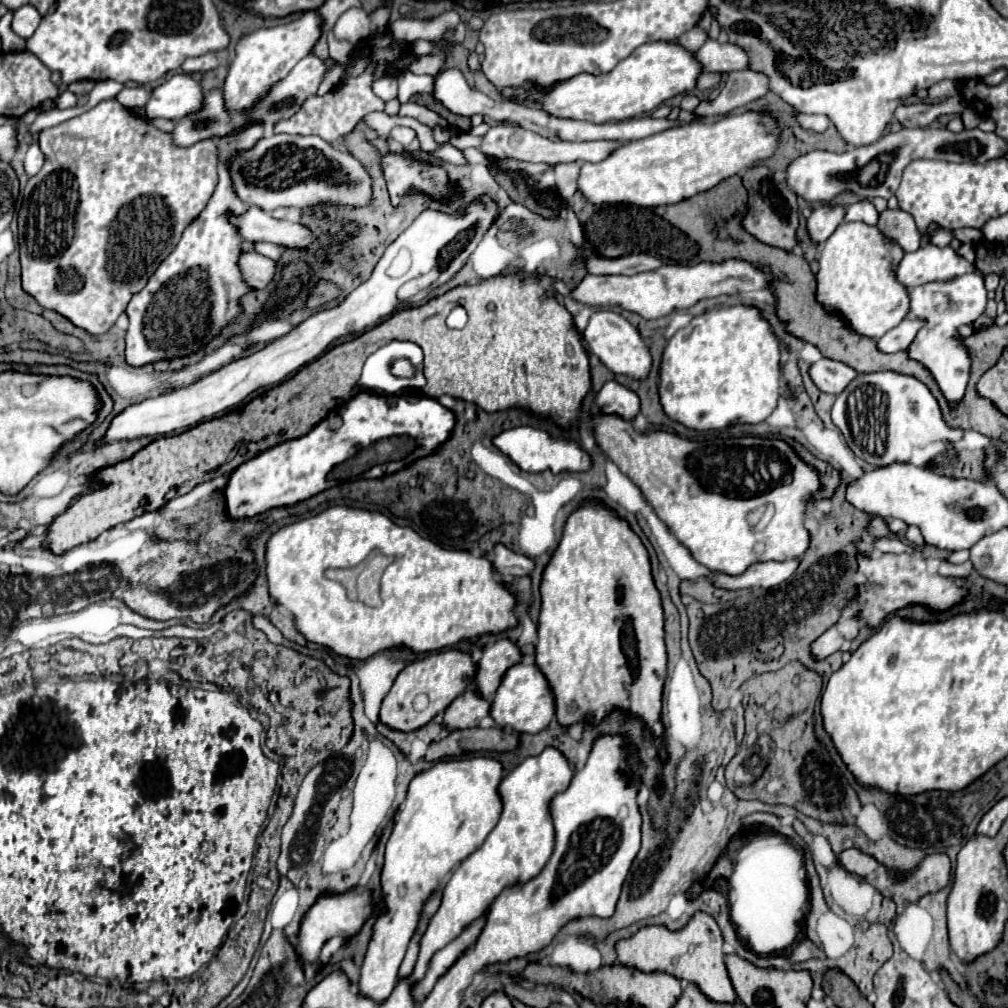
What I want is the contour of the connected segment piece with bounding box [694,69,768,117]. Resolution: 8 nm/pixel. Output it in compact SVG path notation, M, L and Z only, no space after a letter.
M748 69L730 71L726 85L720 89L720 95L712 103L702 101L694 113L702 115L702 117L726 115L732 109L748 105L750 101L754 101L766 93L768 93L768 79L762 73L748 71Z

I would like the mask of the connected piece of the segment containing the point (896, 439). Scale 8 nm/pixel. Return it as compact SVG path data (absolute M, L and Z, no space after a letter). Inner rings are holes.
M894 371L858 373L852 385L848 385L848 389L844 389L844 393L836 397L832 405L832 421L842 431L852 453L876 467L908 463L914 449L944 439L956 441L956 445L962 447L962 457L970 457L972 465L976 467L980 461L980 453L988 443L986 437L980 433L966 435L960 429L950 427L944 421L940 405L928 387L916 377L900 375ZM876 425L886 425L886 441L882 453L876 453Z

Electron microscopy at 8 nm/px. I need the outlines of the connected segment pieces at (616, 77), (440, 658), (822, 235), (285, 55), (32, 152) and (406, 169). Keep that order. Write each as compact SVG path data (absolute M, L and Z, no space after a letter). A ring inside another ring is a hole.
M656 41L656 43L648 43L638 47L630 57L626 57L624 61L620 61L620 65L616 65L614 71L606 73L606 75L592 75L592 73L578 73L572 79L566 81L556 81L552 87L542 89L536 83L532 83L530 87L502 87L500 95L504 99L516 99L516 101L534 101L542 105L542 111L552 115L552 117L560 117L560 119L582 119L582 121L590 121L590 123L608 123L608 121L626 121L632 117L640 117L644 113L652 113L660 103L672 99L678 93L684 91L694 91L696 89L696 79L702 73L698 61L694 59L692 53L688 53L686 49L680 49L680 45L676 43L666 43L666 41Z
M448 649L448 651L438 651L432 653L412 665L408 665L392 685L390 693L382 701L380 709L380 721L392 729L398 731L416 731L424 727L434 715L446 711L446 707L468 687L474 685L476 677L476 663L472 661L470 653ZM416 695L426 695L428 697L428 707L424 711L414 711L414 699Z
M820 205L808 217L808 231L814 243L824 243L836 227L844 221L846 209L842 205Z
M306 11L296 21L278 27L280 29L258 29L238 39L236 55L230 63L224 83L224 99L228 109L248 109L248 105L254 105L256 97L262 97L272 81L280 81L280 77L286 77L300 59L312 53L314 45L322 37L322 17L316 11Z
M30 145L30 149L24 155L24 167L28 177L34 177L42 169L42 165L44 165L44 153L40 151L38 145Z
M388 153L384 157L384 175L394 205L410 191L422 191L432 197L450 197L456 191L448 187L448 177L442 167L422 165L404 153Z

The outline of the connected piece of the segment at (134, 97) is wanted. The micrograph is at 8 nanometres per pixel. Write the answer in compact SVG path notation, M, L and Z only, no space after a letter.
M124 87L118 95L116 101L122 103L124 107L142 107L144 101L148 101L148 87Z

